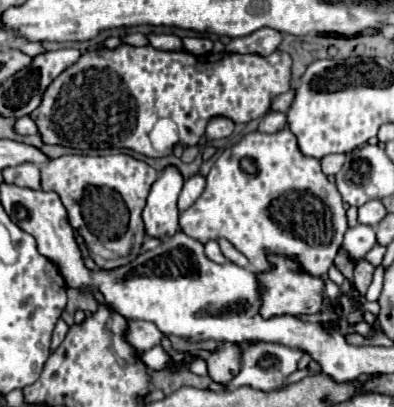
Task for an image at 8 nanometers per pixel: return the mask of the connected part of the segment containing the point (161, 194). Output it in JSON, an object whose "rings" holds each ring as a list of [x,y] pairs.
{"rings":[[[168,167],[158,181],[152,185],[148,203],[142,211],[142,221],[148,237],[156,239],[166,239],[172,237],[180,227],[178,227],[178,195],[182,191],[182,175],[178,173],[176,167]]]}

